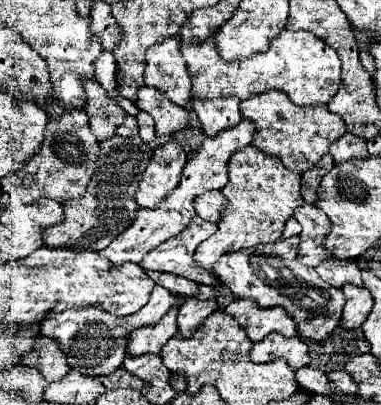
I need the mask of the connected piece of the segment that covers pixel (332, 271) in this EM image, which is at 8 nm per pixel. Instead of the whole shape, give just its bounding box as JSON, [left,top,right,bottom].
[315,260,363,288]

